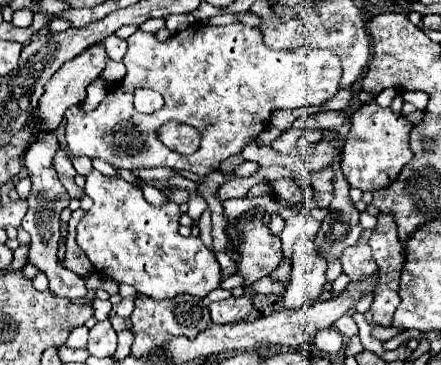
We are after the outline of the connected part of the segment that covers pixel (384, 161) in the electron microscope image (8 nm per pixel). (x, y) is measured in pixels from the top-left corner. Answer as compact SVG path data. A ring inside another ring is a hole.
M374 101L360 105L350 119L350 131L342 149L342 171L350 187L358 187L360 191L374 191L390 185L390 181L394 181L402 167L412 159L408 145L410 131L412 123L402 115L392 113L390 107L384 109Z

